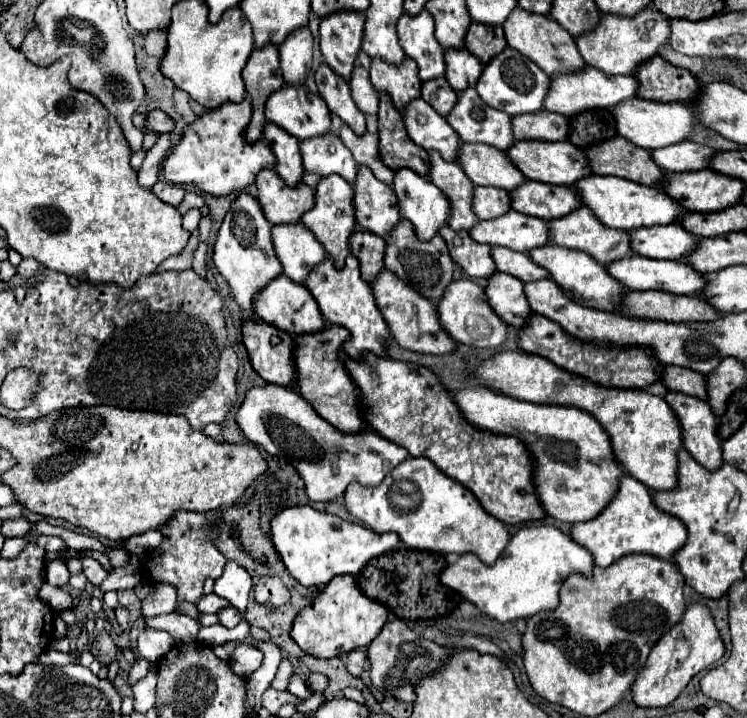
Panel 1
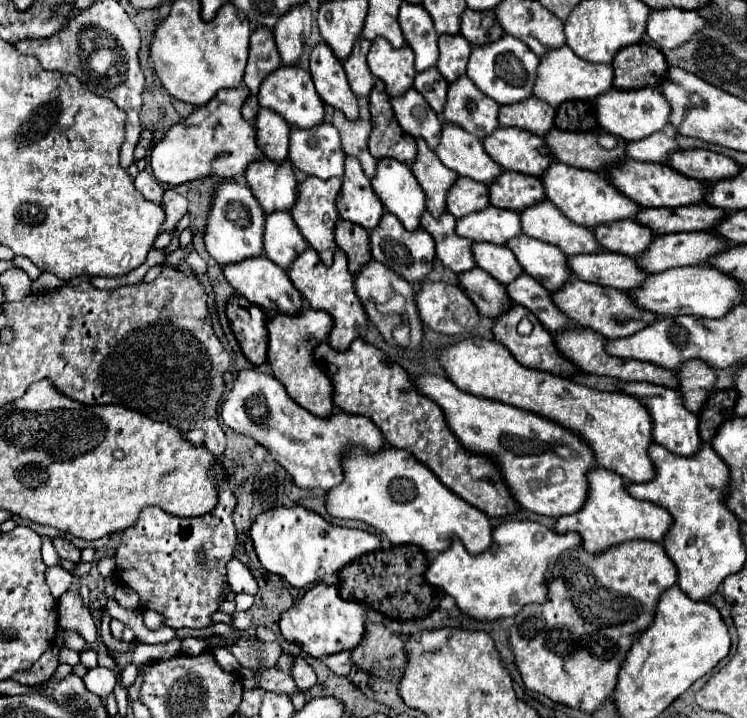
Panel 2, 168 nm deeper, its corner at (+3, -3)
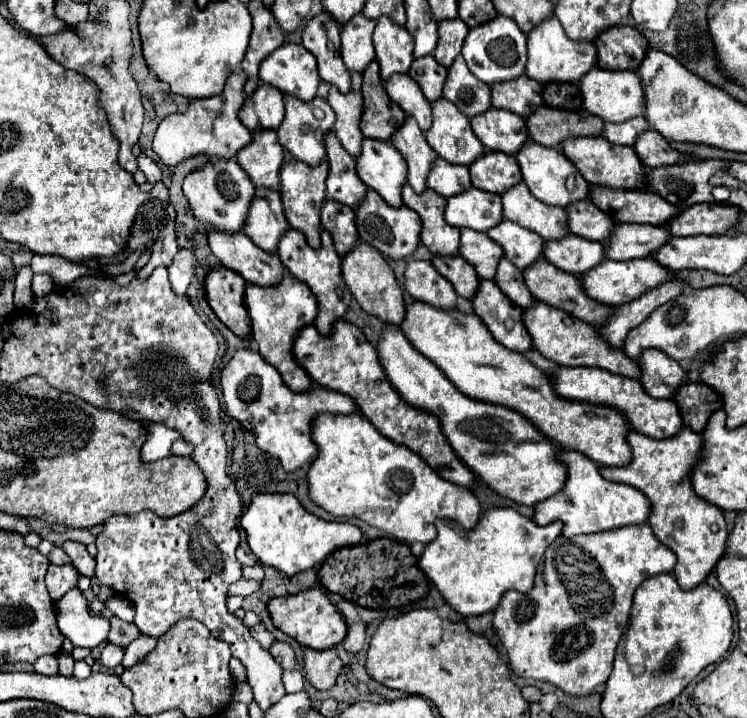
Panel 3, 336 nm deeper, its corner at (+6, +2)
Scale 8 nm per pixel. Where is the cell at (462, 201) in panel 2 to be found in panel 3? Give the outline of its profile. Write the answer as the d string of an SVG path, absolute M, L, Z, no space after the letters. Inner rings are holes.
M436 158L428 178L426 178L426 186L436 190L440 196L450 198L460 194L462 190L468 190L470 184L470 172L468 166L458 166L458 164L450 164L444 158Z

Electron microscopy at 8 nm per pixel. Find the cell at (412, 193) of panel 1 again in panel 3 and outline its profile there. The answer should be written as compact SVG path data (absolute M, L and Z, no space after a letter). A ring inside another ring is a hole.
M362 140L362 152L356 156L356 172L362 182L376 190L386 202L402 204L402 184L406 184L406 164L402 154L384 140Z

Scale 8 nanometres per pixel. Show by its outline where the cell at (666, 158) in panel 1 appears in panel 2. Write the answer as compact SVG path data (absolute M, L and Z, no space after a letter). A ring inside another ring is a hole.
M661 131L653 133L653 137L645 137L645 141L627 143L627 157L645 163L667 163L669 155L677 149L677 141Z

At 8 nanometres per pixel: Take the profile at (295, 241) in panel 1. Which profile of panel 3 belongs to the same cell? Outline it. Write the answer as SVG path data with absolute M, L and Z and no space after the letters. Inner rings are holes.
M266 188L262 196L258 194L252 198L244 222L244 234L256 246L260 246L266 252L276 252L278 240L282 232L286 232L286 228L288 224L284 220L284 208L276 190Z

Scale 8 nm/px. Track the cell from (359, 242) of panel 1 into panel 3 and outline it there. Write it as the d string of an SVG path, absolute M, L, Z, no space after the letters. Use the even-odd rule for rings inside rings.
M326 200L320 212L322 226L330 232L338 256L346 256L358 244L358 232L354 224L354 208L336 200Z

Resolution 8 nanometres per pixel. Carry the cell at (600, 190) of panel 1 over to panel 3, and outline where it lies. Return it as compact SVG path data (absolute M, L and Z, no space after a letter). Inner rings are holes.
M528 140L528 144L524 144L518 154L516 154L516 160L518 160L518 166L522 170L522 180L524 184L530 188L530 192L546 202L546 204L552 204L552 206L566 206L566 204L572 204L574 200L586 200L588 194L590 194L590 184L586 184L586 180L582 180L580 172L570 164L570 160L566 160L566 156L562 156L562 150L558 148L546 148L542 144L534 144L532 140ZM568 176L574 176L576 182L574 182L574 190L570 192L566 188L566 178Z

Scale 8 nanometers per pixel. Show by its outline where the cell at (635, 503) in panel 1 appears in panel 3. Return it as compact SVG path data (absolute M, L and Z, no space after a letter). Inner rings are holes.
M560 452L558 460L566 464L566 482L560 492L554 496L538 502L534 506L534 522L536 524L550 524L554 520L564 522L562 534L566 538L578 536L578 534L594 534L594 532L604 532L628 524L642 524L648 520L650 514L650 502L642 492L638 492L632 486L618 484L604 480L600 474L600 468L596 462L590 458L582 456L580 452Z

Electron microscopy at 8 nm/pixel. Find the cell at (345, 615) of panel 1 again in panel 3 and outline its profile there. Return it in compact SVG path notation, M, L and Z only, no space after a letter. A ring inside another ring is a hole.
M320 588L298 592L294 596L272 598L266 608L274 626L284 634L288 634L290 638L294 638L300 646L314 648L314 650L328 650L340 644L346 636L346 622L342 620L340 612L334 608L330 598Z

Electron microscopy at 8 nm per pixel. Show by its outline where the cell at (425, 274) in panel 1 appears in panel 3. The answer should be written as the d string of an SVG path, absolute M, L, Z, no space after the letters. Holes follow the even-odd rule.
M368 190L366 196L358 202L354 212L356 212L356 228L358 228L360 240L374 246L386 258L400 260L400 258L410 256L416 250L416 246L420 242L418 240L418 228L422 228L422 226L420 226L418 216L414 214L414 210L406 208L404 204L394 208L382 196L378 196L378 192Z

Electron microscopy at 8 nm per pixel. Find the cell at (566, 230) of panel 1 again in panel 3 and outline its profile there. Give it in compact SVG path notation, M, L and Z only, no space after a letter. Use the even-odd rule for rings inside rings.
M524 182L502 192L502 214L504 218L540 234L544 240L568 234L564 208L536 200Z

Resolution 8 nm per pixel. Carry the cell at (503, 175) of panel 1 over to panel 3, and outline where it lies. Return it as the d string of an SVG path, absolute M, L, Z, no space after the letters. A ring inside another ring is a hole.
M438 98L432 104L434 122L432 128L426 132L426 140L436 150L438 156L452 164L468 166L476 156L484 154L486 148L474 136L470 120L462 114L450 100Z

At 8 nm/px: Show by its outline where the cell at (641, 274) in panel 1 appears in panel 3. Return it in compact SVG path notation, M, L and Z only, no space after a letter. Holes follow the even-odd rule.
M566 234L558 240L546 240L544 258L570 274L584 274L604 260L604 244Z

